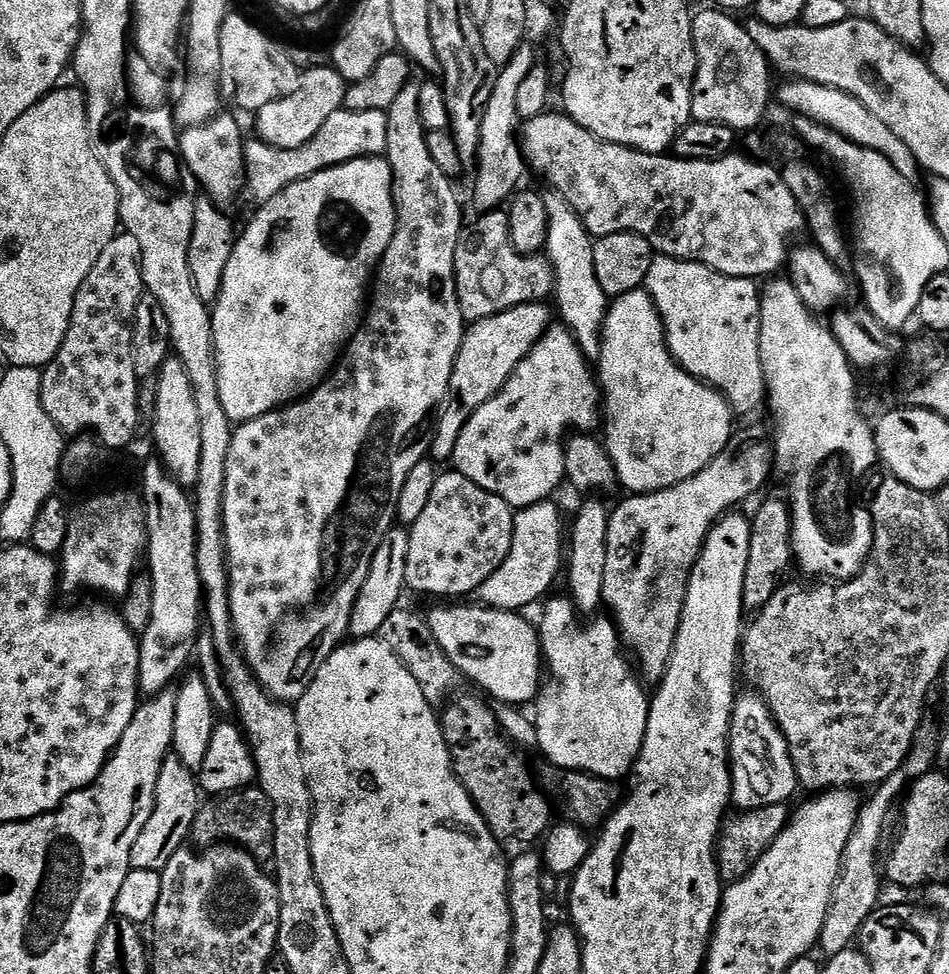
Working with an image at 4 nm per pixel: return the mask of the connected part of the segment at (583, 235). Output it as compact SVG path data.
M548 190L543 193L543 197L548 219L548 237L544 248L556 279L554 301L560 311L558 320L574 334L584 357L589 362L596 362L600 358L602 330L610 298L602 290L598 283L598 273L594 270L594 237L586 230L582 218L578 218L570 202L562 198L562 194Z

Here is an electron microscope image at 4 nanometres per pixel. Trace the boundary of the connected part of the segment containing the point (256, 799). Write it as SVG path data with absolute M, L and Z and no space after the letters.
M249 786L238 792L227 792L225 796L205 799L192 823L190 840L193 845L200 844L196 846L231 842L246 849L258 861L274 861L274 818L266 794L258 786Z

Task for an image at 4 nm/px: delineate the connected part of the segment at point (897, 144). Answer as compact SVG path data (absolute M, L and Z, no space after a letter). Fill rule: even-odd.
M792 78L784 83L788 84L782 85L781 88L779 85L778 100L781 100L790 111L797 112L797 117L814 120L837 132L839 136L846 137L850 142L882 154L907 180L915 181L916 175L921 175L922 169L917 164L910 146L906 146L906 142L902 142L902 138L898 138L898 134L894 134L894 130L886 126L886 122L874 118L874 114L870 114L870 110L866 110L866 106L862 106L858 98L846 94L843 90L834 90L830 86L822 86L809 80Z

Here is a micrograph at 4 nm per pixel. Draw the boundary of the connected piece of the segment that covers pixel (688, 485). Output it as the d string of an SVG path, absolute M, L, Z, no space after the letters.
M744 428L733 431L730 442L726 442L726 446L722 450L722 454L718 454L718 458L711 460L705 468L698 470L698 474L694 474L690 478L686 478L686 482L678 482L669 488L663 488L657 492L642 492L639 494L629 495L629 500L621 502L617 508L613 507L610 512L610 530L608 531L608 541L606 542L606 582L604 583L604 602L603 607L610 613L611 619L616 625L616 631L620 633L620 639L627 651L634 657L635 663L638 665L638 672L645 681L659 682L664 676L664 671L668 668L668 659L672 657L674 650L674 642L678 634L678 626L682 618L682 610L686 602L686 590L688 589L688 573L694 570L696 559L700 557L700 552L704 548L704 543L708 537L708 532L713 524L717 524L720 519L728 515L729 512L739 509L743 500L748 500L764 483L768 480L768 475L774 472L774 440L764 428Z

